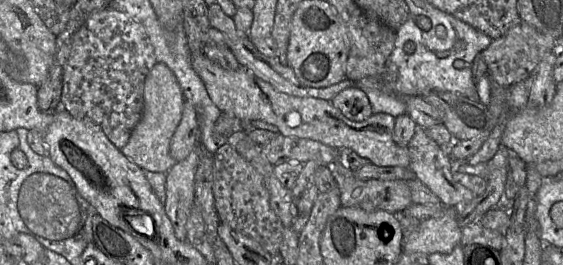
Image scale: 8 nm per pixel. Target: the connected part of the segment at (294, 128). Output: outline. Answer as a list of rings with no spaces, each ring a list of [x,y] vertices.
[[[204,52],[191,53],[191,64],[205,84],[214,104],[222,112],[233,115],[245,124],[250,124],[253,120],[263,120],[277,126],[278,132],[284,136],[308,138],[339,150],[352,150],[378,166],[410,166],[408,147],[401,147],[393,140],[395,118],[390,114],[373,112],[364,121],[353,121],[330,100],[283,93],[245,67],[240,66],[236,70],[222,68]]]

